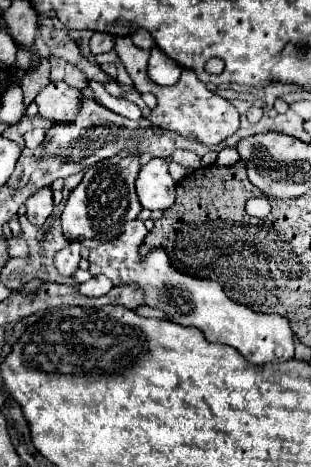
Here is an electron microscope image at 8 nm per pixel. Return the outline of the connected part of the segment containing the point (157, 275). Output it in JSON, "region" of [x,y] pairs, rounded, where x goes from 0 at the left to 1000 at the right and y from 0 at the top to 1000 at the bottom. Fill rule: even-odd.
{"region":[[[424,471],[405,475],[399,497],[379,514],[322,522],[289,540],[289,587],[334,587],[360,608],[431,604],[463,617],[469,651],[514,660],[540,672],[540,685],[572,690],[579,698],[637,702],[669,732],[752,741],[804,779],[894,779],[945,767],[945,715],[932,711],[926,685],[894,672],[830,672],[791,655],[746,647],[714,612],[688,600],[650,600],[572,582],[540,565],[540,544],[521,531],[489,535],[469,552],[450,552],[450,522],[469,510],[476,493],[463,475]]]}

